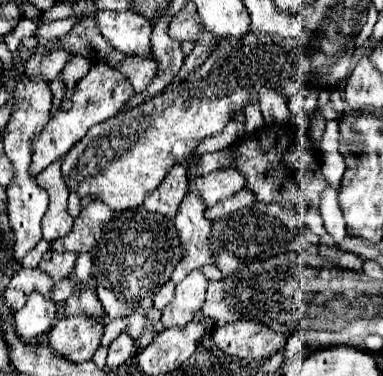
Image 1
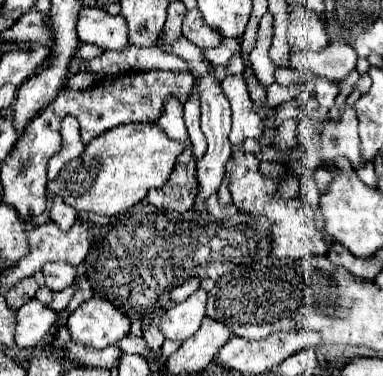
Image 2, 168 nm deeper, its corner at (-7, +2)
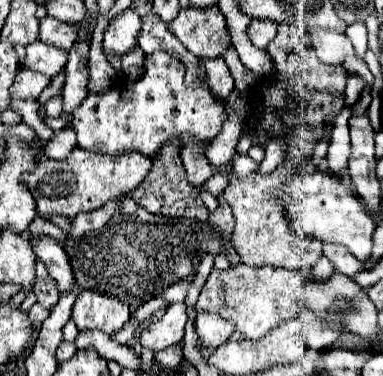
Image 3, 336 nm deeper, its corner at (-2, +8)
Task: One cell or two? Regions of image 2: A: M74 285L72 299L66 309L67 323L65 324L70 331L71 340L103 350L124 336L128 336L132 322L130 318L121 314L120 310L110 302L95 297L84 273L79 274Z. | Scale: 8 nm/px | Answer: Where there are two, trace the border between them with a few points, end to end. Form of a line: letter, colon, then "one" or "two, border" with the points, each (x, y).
A: two, border (94, 297), (92, 296), (84, 300), (75, 309), (66, 314)

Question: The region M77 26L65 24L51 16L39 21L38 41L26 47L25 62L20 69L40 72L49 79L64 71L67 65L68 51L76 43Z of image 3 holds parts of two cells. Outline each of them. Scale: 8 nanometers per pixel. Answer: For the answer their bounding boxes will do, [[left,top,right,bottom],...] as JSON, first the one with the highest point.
[[38,16,78,51],[19,41,68,79]]

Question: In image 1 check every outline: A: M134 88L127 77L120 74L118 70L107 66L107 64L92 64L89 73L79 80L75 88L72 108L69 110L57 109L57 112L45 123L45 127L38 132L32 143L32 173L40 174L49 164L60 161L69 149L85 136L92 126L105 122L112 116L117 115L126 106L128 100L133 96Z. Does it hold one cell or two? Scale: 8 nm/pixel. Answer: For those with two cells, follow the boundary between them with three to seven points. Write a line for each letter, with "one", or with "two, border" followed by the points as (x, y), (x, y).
A: one

